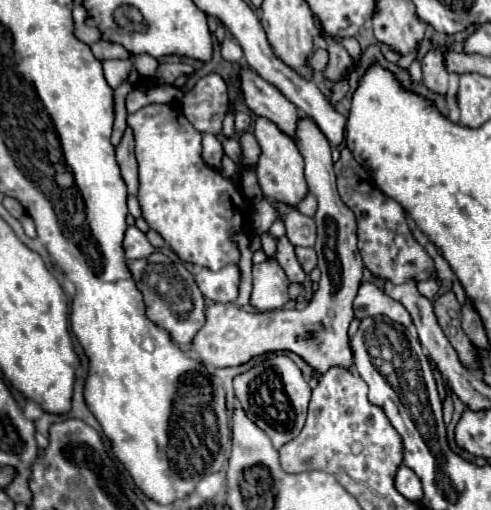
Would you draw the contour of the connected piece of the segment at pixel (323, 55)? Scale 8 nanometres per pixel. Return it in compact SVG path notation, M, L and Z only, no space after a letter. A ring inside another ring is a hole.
M316 49L316 51L312 53L312 57L308 59L308 65L310 65L316 73L324 71L324 69L326 69L326 63L328 63L328 53L326 53L324 49Z

